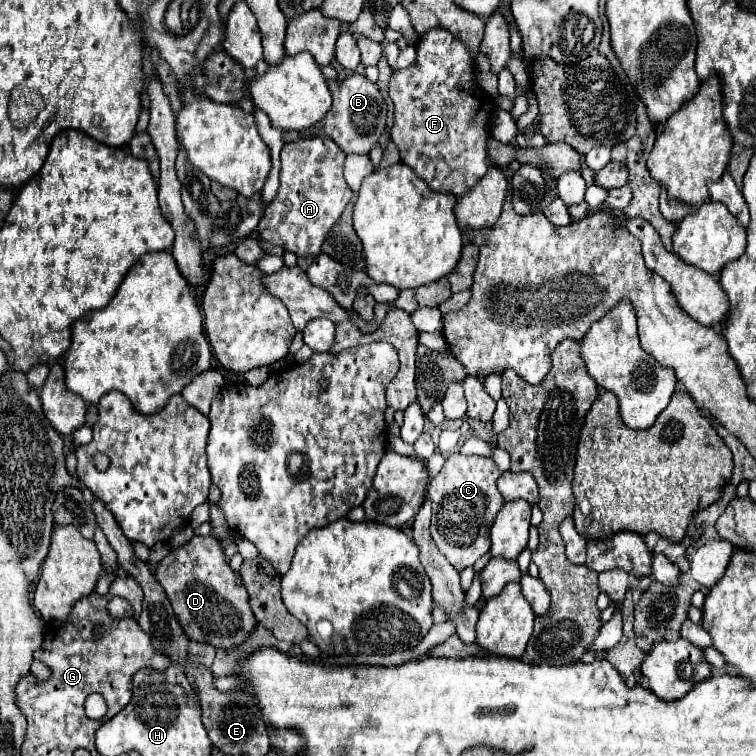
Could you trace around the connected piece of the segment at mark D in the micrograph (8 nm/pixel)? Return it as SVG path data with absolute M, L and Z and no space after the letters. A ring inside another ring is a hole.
M194 536L184 546L170 550L154 570L164 592L190 640L202 640L216 648L232 648L248 638L256 628L256 618L248 606L242 578L234 574L214 536Z

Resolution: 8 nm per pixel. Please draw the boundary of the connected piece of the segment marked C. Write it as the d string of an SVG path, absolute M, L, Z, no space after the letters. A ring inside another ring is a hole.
M450 454L442 470L430 480L428 498L432 500L432 538L438 550L448 562L462 572L472 566L490 550L490 528L498 510L504 504L502 494L496 488L496 478L502 472L496 468L492 458Z

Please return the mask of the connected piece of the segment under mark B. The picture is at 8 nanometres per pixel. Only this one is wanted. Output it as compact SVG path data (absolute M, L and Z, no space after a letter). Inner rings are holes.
M352 74L342 82L328 82L332 92L332 108L324 122L318 122L316 134L330 136L346 154L368 154L386 126L386 102L374 82L362 74Z

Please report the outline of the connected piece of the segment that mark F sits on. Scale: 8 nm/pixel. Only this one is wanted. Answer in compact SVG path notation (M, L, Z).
M436 26L422 34L416 54L416 62L390 80L390 98L394 102L390 138L398 146L402 162L424 178L430 188L464 196L496 166L486 148L488 124L496 110L494 98L476 82L474 54L450 30Z

